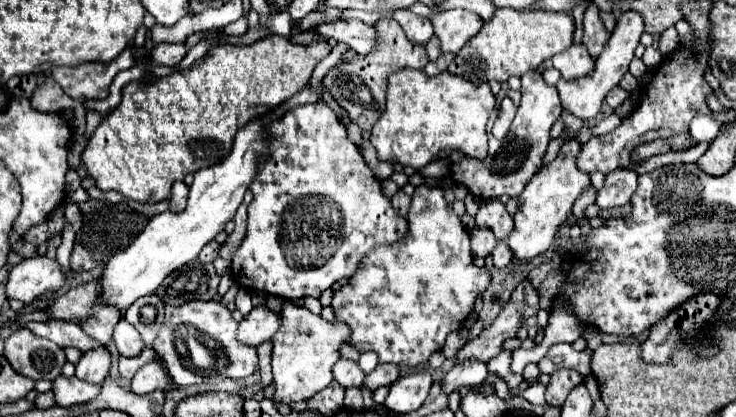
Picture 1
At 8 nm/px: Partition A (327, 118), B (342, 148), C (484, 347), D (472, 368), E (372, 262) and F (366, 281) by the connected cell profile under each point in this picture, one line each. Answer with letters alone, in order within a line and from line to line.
A B
C
D
E F

